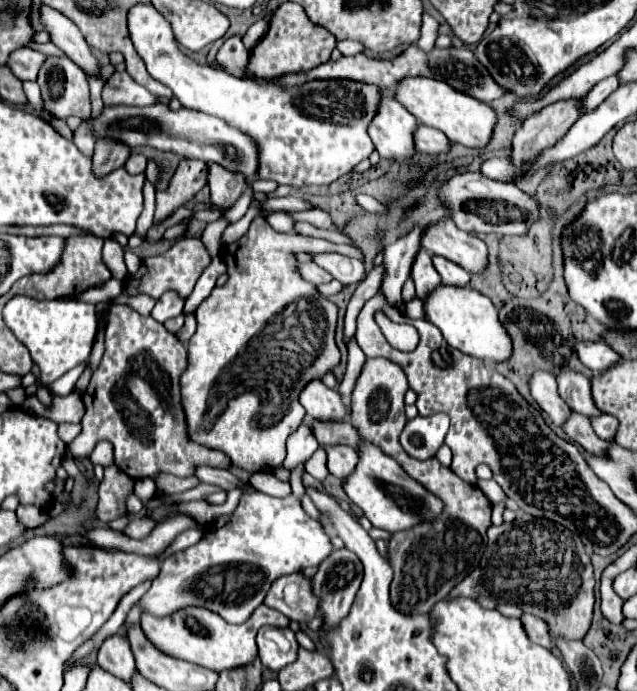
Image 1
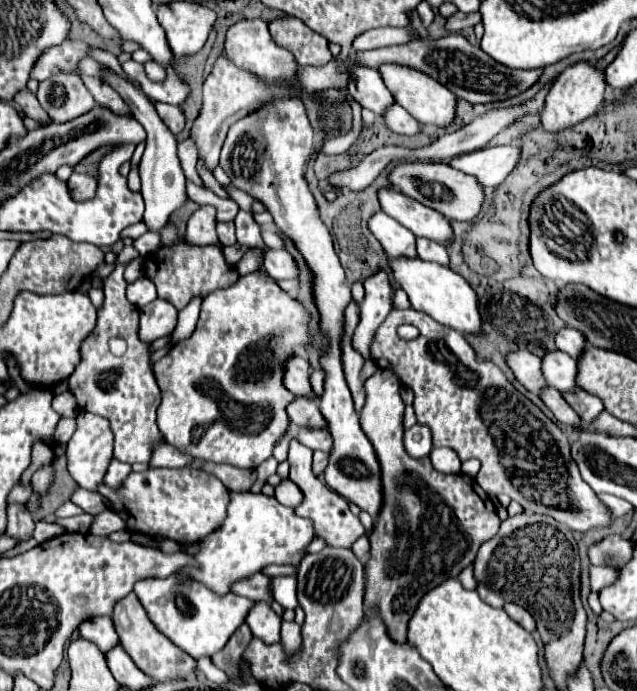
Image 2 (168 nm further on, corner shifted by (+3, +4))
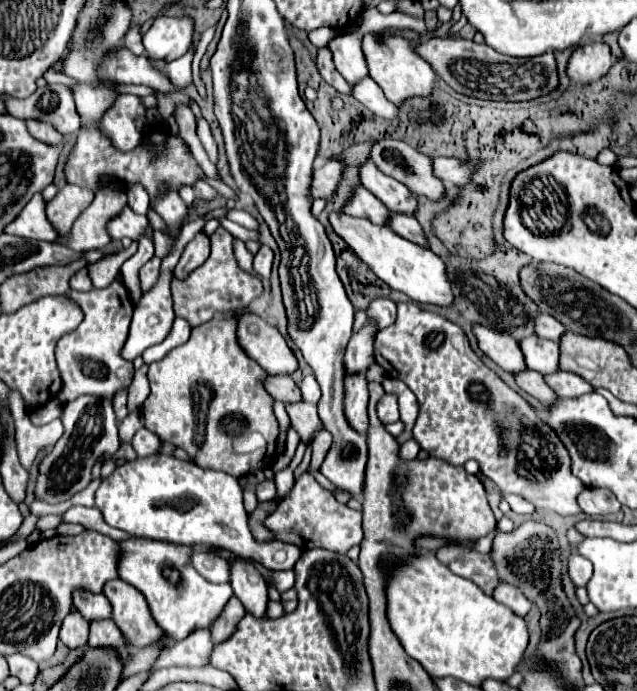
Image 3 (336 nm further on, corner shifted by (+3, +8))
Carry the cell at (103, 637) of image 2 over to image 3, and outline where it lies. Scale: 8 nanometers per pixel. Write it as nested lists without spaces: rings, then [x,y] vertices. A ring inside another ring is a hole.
[[[73,590],[73,606],[91,622],[95,618],[109,618],[111,604],[105,594],[93,594],[87,590]]]

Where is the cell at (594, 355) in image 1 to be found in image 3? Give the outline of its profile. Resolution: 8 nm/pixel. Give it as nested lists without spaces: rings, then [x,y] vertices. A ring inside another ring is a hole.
[[[537,314],[533,318],[533,326],[535,326],[535,334],[541,338],[551,338],[551,340],[559,340],[559,334],[563,334],[563,326],[559,320],[551,318],[549,314]]]

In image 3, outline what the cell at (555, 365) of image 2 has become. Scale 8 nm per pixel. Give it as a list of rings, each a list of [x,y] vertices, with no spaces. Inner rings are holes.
[[[529,336],[519,340],[523,360],[527,368],[541,374],[553,374],[559,368],[559,344],[553,340],[543,340],[539,336]]]

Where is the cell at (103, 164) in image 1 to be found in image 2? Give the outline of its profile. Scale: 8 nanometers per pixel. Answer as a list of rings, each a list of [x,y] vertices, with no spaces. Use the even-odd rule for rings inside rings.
[[[73,172],[69,178],[69,186],[75,194],[75,200],[87,200],[95,194],[97,188],[97,180],[93,174],[85,174],[85,172]]]

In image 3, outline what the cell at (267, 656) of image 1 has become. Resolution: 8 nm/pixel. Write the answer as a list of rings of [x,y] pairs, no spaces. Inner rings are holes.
[[[239,558],[229,560],[229,570],[231,570],[229,584],[233,588],[233,594],[243,602],[245,610],[255,616],[265,616],[269,596],[267,582],[259,574],[259,570],[251,562]]]

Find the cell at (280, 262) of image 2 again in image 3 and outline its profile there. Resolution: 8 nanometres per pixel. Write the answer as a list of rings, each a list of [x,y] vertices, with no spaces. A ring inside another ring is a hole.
[[[261,246],[261,250],[253,258],[253,270],[261,278],[269,278],[271,264],[273,264],[273,250],[269,246]]]

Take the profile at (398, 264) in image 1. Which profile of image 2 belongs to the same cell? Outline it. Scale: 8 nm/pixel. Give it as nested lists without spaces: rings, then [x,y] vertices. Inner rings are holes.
[[[385,270],[375,272],[365,280],[365,300],[361,302],[361,322],[353,336],[353,348],[369,358],[369,342],[383,318],[393,310],[393,288]]]

